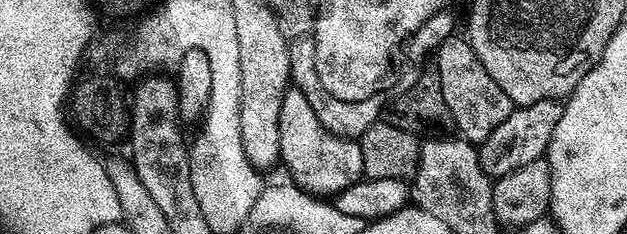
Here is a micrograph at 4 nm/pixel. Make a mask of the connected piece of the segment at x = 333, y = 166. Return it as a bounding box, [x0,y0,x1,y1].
[278,86,365,197]

